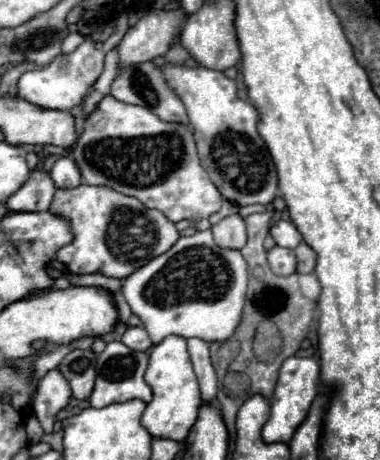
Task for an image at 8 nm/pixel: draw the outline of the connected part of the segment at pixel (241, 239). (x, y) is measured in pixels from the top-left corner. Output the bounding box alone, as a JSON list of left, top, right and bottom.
[212,214,246,250]

